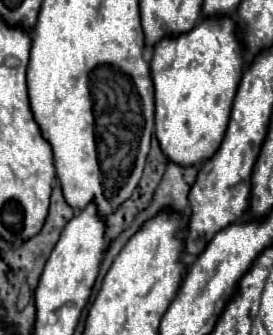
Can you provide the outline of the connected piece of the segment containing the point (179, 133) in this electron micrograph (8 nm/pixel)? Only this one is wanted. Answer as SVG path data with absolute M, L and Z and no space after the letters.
M223 16L223 18L203 18L199 26L195 26L191 32L181 34L179 38L163 38L161 42L155 44L153 58L151 58L151 80L155 86L155 136L159 140L159 146L165 154L165 158L177 166L197 166L203 160L209 160L217 150L219 150L219 140L223 140L223 132L227 132L227 120L231 114L231 100L235 98L235 88L239 86L239 76L243 76L245 68L245 58L243 58L243 44L237 40L237 28L233 18Z

